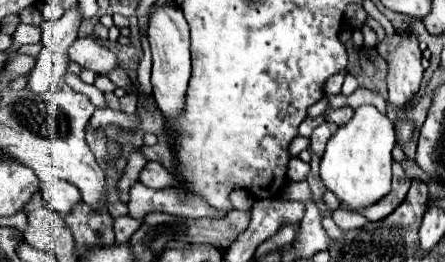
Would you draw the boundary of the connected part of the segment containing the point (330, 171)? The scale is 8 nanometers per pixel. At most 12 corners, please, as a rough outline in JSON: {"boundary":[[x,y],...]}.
{"boundary":[[375,107],[329,139],[321,181],[365,209],[391,189],[395,131]]}

